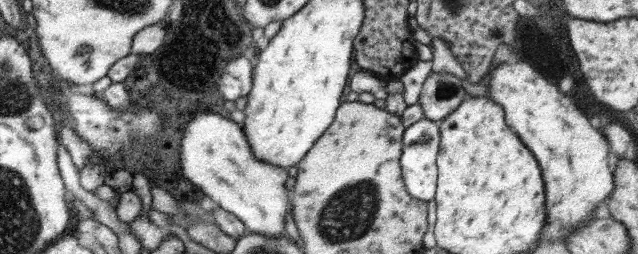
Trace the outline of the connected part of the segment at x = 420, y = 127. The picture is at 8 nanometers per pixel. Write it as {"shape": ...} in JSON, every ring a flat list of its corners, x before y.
{"shape":[[421,119,408,126,402,132,399,168,405,190,413,197,427,202,434,198,436,189,436,155,440,136,435,121]]}

